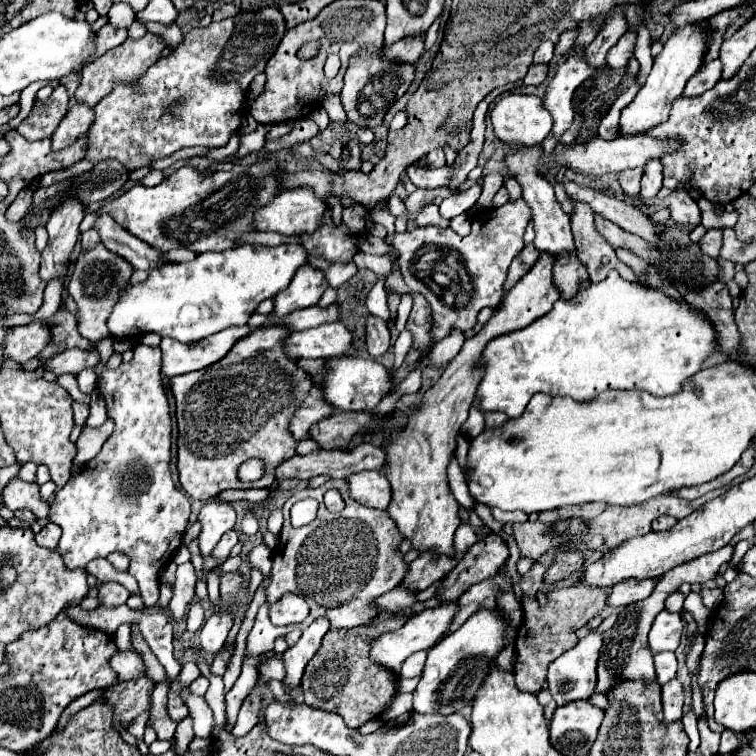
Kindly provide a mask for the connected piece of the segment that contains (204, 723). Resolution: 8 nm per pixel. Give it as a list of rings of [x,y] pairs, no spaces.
[[[189,688],[182,691],[182,696],[189,708],[189,714],[193,719],[195,736],[201,738],[210,737],[214,725],[213,712],[204,697],[193,695]]]

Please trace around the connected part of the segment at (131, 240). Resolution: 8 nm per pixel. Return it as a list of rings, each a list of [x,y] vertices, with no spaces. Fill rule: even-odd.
[[[101,213],[95,219],[93,229],[101,235],[101,243],[121,255],[123,259],[127,259],[135,269],[145,269],[145,271],[153,271],[155,267],[161,267],[161,251],[149,247],[147,243],[143,243],[141,239],[135,239],[133,235],[129,235],[125,229],[121,229],[111,215]]]

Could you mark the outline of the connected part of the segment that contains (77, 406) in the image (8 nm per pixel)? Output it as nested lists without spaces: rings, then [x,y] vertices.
[[[73,401],[73,413],[75,413],[75,423],[81,425],[81,427],[85,427],[85,421],[89,417],[89,405]]]

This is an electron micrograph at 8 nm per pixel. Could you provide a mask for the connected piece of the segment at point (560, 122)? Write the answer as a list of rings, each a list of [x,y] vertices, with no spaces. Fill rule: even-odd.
[[[571,55],[565,63],[561,63],[553,75],[553,79],[547,83],[547,89],[543,93],[543,105],[553,113],[555,125],[553,135],[559,139],[559,135],[569,129],[573,123],[573,93],[575,89],[593,75],[593,67],[585,63],[581,55]]]

